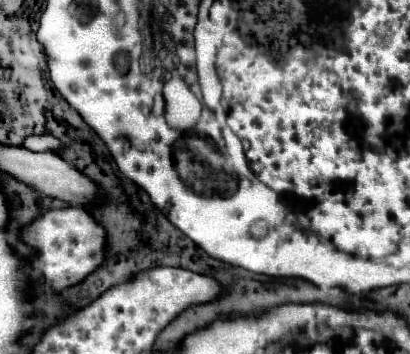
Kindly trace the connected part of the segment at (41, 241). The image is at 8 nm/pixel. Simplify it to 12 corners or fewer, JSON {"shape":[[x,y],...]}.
{"shape":[[50,209],[24,235],[56,293],[104,261],[104,227]]}

